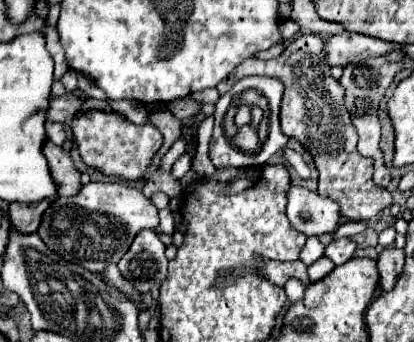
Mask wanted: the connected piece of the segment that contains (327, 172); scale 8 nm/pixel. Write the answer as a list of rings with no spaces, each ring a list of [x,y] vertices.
[[[302,34],[302,36],[294,38],[286,46],[286,50],[278,58],[274,58],[274,60],[246,60],[224,82],[220,82],[216,88],[218,88],[220,94],[224,94],[224,92],[228,92],[232,88],[234,82],[238,82],[240,78],[250,76],[250,74],[262,74],[262,76],[278,78],[284,84],[282,106],[280,106],[280,126],[282,126],[282,132],[288,138],[300,140],[304,144],[304,148],[312,154],[314,164],[316,164],[316,168],[320,172],[318,194],[338,202],[340,204],[340,214],[344,218],[348,218],[348,220],[368,220],[368,218],[374,218],[378,212],[382,212],[386,206],[392,206],[392,194],[388,190],[384,190],[384,188],[374,184],[374,180],[372,180],[372,158],[364,158],[356,150],[358,134],[356,134],[356,128],[350,122],[350,114],[344,108],[344,88],[338,84],[338,80],[334,80],[330,76],[330,66],[326,64],[326,58],[322,54],[322,44],[324,44],[324,40],[320,36]]]

